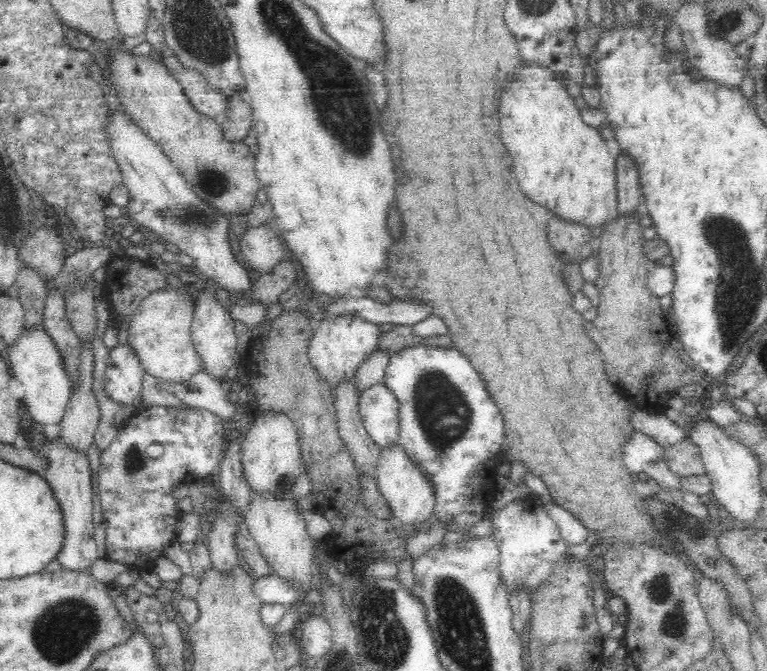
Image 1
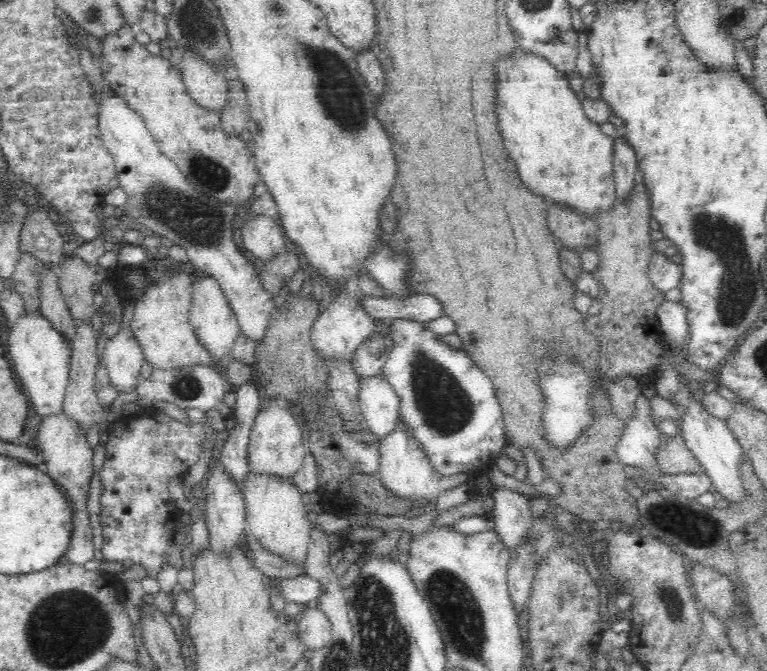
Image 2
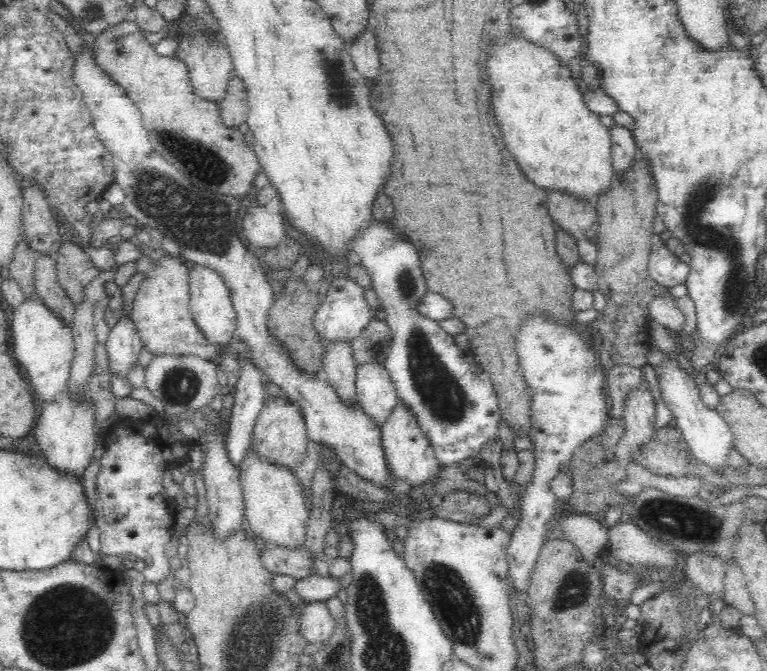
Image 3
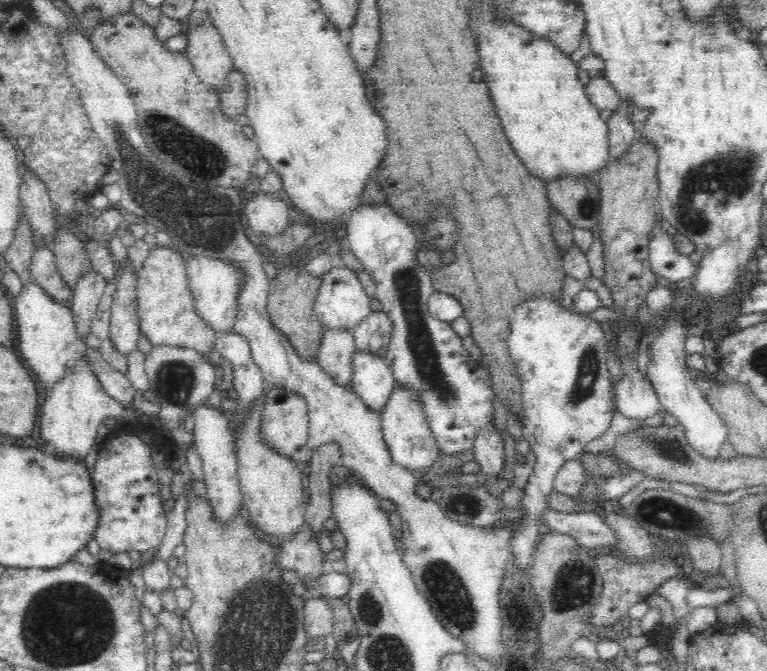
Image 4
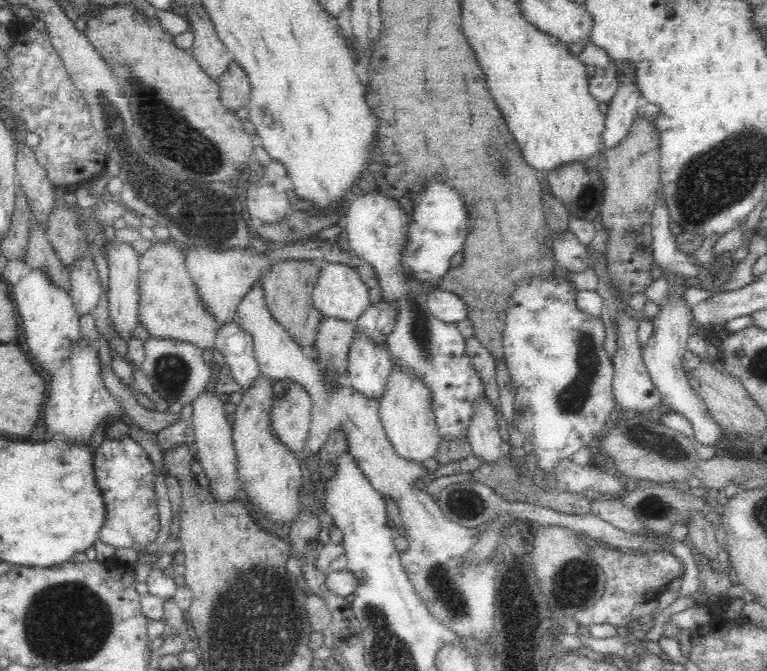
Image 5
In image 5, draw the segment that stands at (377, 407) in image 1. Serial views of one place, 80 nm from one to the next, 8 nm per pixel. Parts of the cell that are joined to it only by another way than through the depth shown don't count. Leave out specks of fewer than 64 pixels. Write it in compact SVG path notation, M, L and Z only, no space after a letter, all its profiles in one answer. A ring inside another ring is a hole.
M355 332L348 353L348 372L354 390L379 402L393 371L387 345L372 343L364 333Z

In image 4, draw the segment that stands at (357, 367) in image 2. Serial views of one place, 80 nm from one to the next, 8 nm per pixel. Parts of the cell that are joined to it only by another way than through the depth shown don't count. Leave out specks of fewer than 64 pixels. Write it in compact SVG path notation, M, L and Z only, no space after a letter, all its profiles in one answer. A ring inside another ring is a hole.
M371 311L352 331L355 351L385 356L391 339L392 321L384 311Z

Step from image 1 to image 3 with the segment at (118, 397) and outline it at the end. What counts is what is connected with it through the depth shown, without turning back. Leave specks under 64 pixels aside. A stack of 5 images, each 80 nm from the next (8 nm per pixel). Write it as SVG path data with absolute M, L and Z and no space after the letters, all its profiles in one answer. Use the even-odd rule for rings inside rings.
M122 315L110 329L105 341L110 374L114 373L127 379L127 374L139 363L142 347L140 335L132 319Z

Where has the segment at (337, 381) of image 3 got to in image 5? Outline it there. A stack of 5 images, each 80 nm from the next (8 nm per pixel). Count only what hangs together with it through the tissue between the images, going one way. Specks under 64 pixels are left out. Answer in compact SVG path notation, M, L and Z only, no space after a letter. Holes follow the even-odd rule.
M321 318L314 346L321 367L346 376L349 348L354 337L354 322Z

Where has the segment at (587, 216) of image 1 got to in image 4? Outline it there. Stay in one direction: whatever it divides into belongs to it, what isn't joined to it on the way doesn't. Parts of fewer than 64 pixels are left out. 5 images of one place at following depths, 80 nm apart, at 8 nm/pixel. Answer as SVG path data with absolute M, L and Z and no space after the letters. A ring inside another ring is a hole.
M495 10L474 12L472 30L478 34L478 52L480 66L486 72L490 96L494 98L494 108L502 120L506 138L510 146L524 162L526 170L534 178L545 184L554 179L590 179L597 181L599 172L611 162L607 123L600 117L600 111L594 107L585 94L585 86L578 80L578 66L569 56L563 54L552 42L539 40L522 26L511 22L509 18L501 20Z

